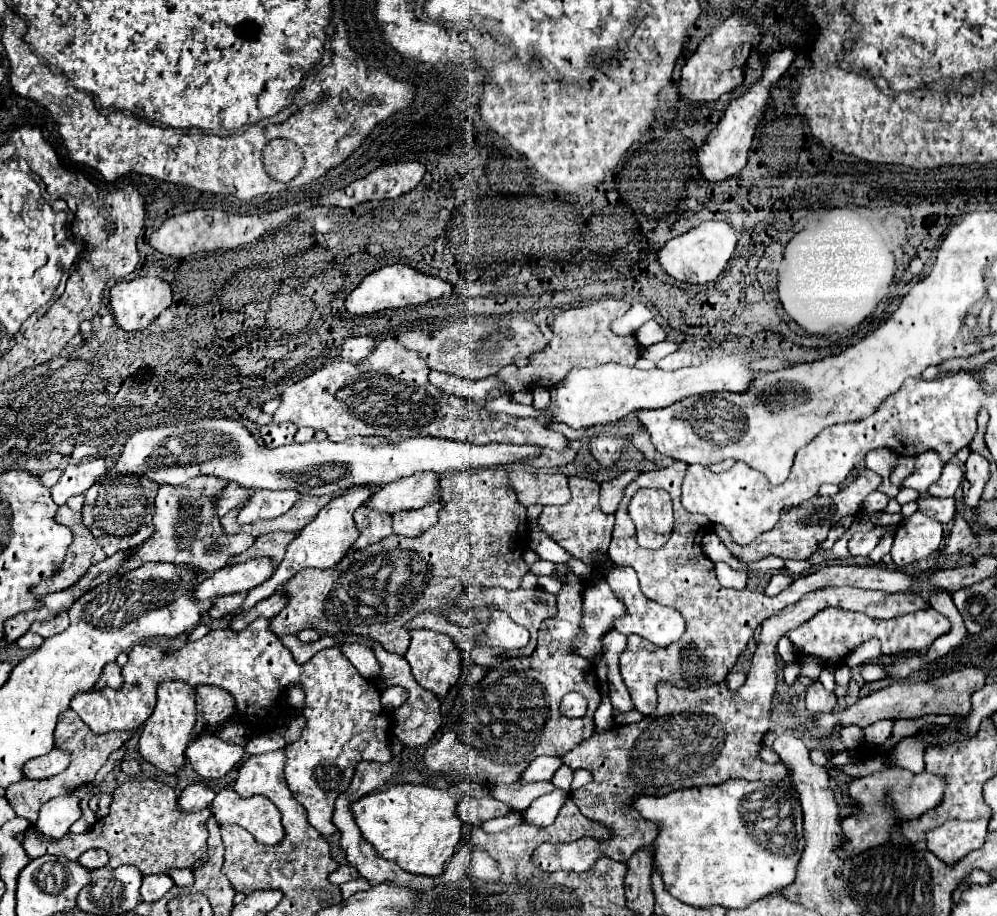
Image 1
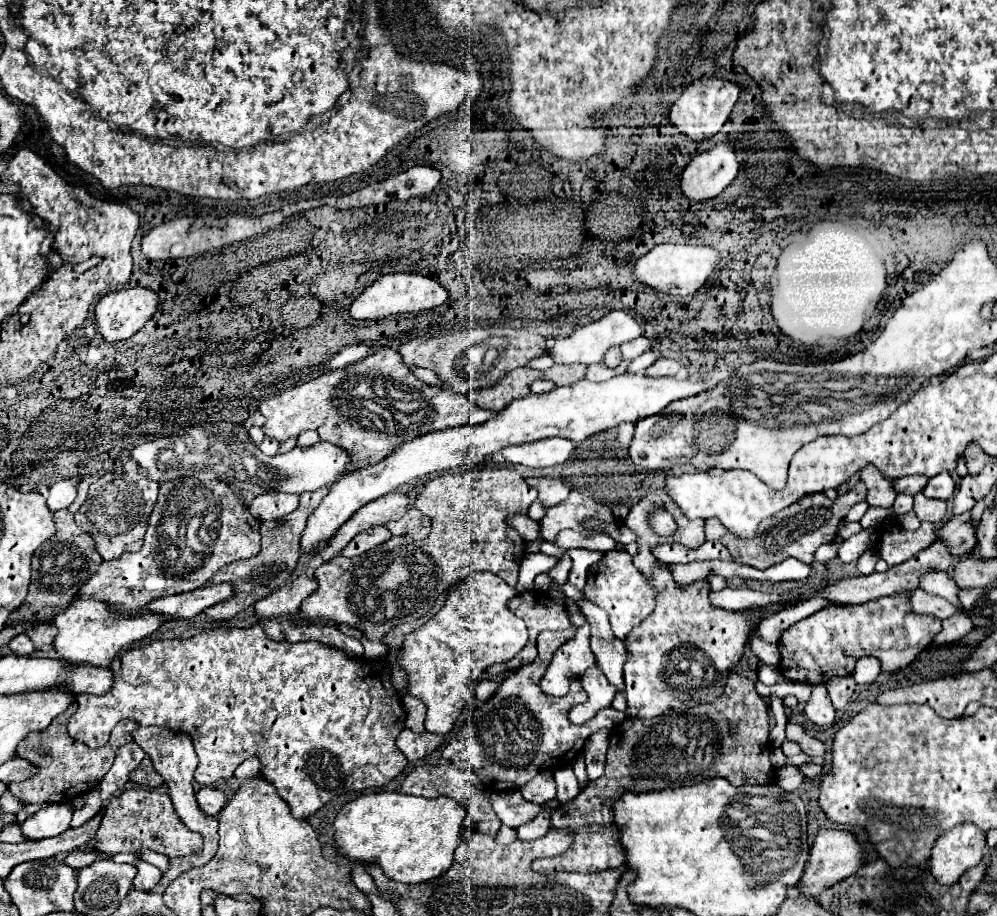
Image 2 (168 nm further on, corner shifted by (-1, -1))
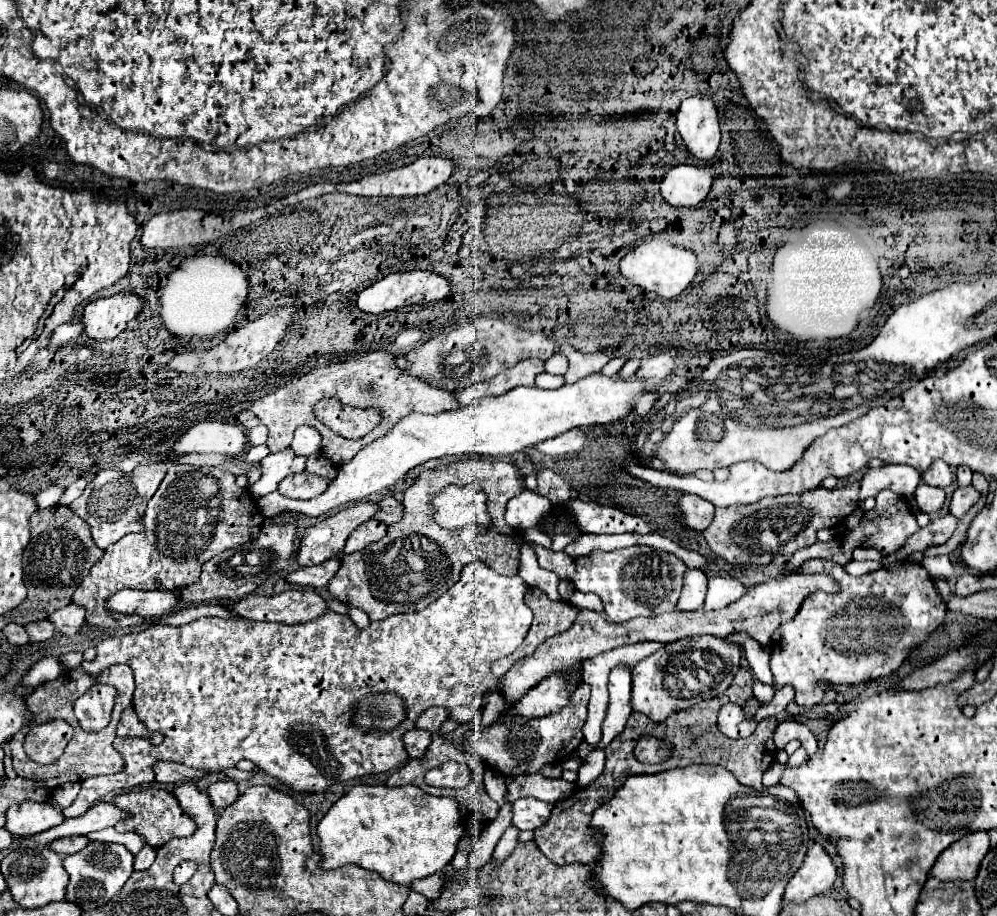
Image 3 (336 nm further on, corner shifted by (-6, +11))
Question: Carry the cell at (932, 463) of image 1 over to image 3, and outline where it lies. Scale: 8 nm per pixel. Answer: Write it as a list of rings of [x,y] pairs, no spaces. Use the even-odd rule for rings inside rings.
[[[901,464],[869,468],[861,480],[859,500],[863,502],[869,496],[877,496],[881,490],[891,490],[903,498],[909,498],[915,492],[919,480],[921,480],[921,474],[915,468],[901,466]]]

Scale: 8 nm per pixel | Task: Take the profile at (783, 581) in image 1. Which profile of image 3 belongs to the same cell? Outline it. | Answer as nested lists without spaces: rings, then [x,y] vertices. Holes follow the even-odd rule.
[[[711,576],[703,610],[721,610],[739,600],[745,592],[747,590],[743,588],[743,584],[731,576]]]

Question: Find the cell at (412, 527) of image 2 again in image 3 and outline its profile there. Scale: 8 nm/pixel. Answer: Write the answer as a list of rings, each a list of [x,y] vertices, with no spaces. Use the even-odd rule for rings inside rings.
[[[385,496],[379,502],[379,512],[373,518],[377,518],[383,524],[393,524],[393,522],[401,520],[401,516],[403,516],[403,504],[397,502],[393,496]]]

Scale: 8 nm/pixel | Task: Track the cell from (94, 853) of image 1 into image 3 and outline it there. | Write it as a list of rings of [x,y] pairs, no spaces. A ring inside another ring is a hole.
[[[69,836],[69,838],[53,840],[53,842],[49,844],[49,848],[51,848],[51,850],[55,850],[57,854],[67,856],[67,854],[73,854],[73,852],[79,852],[81,848],[85,848],[85,844],[87,844],[87,842],[89,842],[89,840],[87,840],[87,836]]]

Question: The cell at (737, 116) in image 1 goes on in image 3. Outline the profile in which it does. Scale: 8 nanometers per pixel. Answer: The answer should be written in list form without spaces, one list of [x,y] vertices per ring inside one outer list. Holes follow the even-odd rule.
[[[681,164],[671,168],[659,184],[661,198],[675,208],[693,208],[711,190],[713,184],[713,168],[697,168],[689,164]]]

